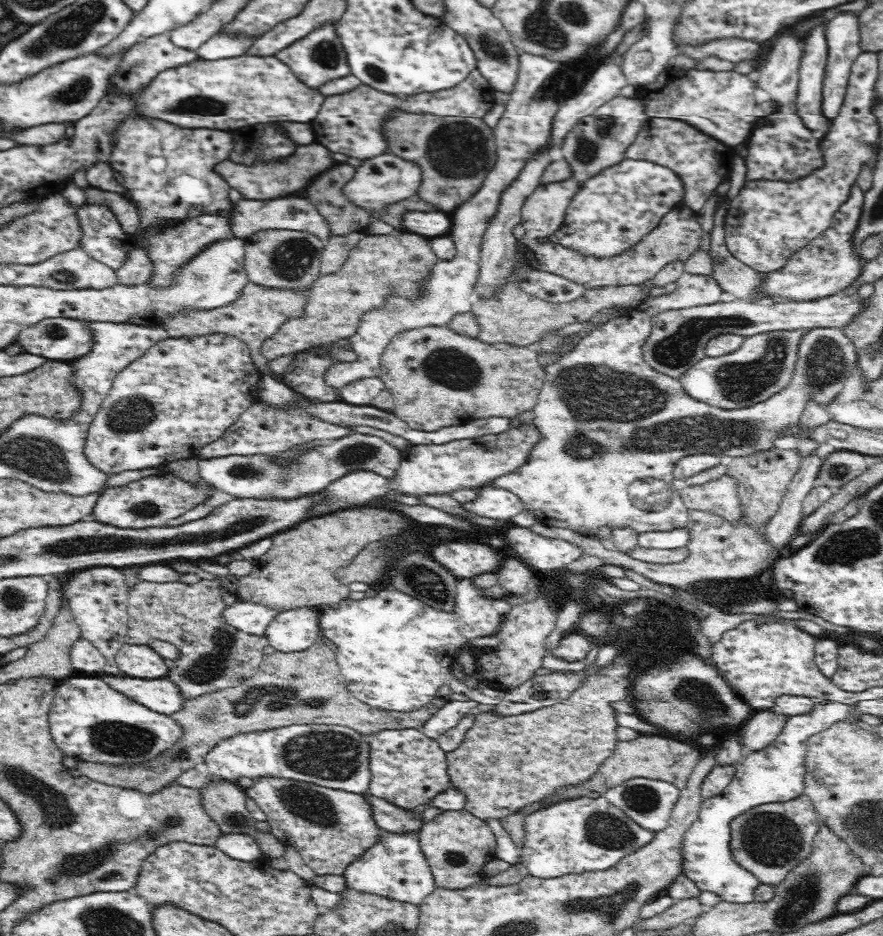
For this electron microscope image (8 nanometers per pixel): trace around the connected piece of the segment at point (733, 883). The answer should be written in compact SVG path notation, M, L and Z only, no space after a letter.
M828 702L814 708L806 715L792 716L786 720L782 732L769 746L750 754L742 765L737 765L730 784L716 796L705 798L699 808L698 819L686 831L682 845L682 874L694 882L698 890L718 892L730 902L754 902L754 892L761 885L740 863L736 862L730 849L731 823L746 811L768 803L784 803L805 794L805 774L808 739L842 720L848 720L848 705Z

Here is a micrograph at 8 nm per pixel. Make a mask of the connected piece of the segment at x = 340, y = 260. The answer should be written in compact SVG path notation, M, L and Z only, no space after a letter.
M365 231L350 232L346 236L332 236L326 239L322 250L321 275L330 275L341 270L350 250L366 236Z

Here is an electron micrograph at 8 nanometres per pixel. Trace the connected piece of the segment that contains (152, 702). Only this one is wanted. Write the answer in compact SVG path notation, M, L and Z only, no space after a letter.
M102 676L104 683L127 699L143 704L150 711L174 715L186 703L178 686L167 677L160 679L138 679L132 676Z

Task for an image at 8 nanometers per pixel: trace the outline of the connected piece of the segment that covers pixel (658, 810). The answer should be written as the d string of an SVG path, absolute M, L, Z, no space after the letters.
M638 777L625 780L624 783L607 789L602 796L605 796L615 807L626 812L626 815L630 816L630 819L634 820L634 823L638 824L639 827L657 833L669 824L672 809L679 799L679 792L680 789L677 785L670 784L664 780Z

